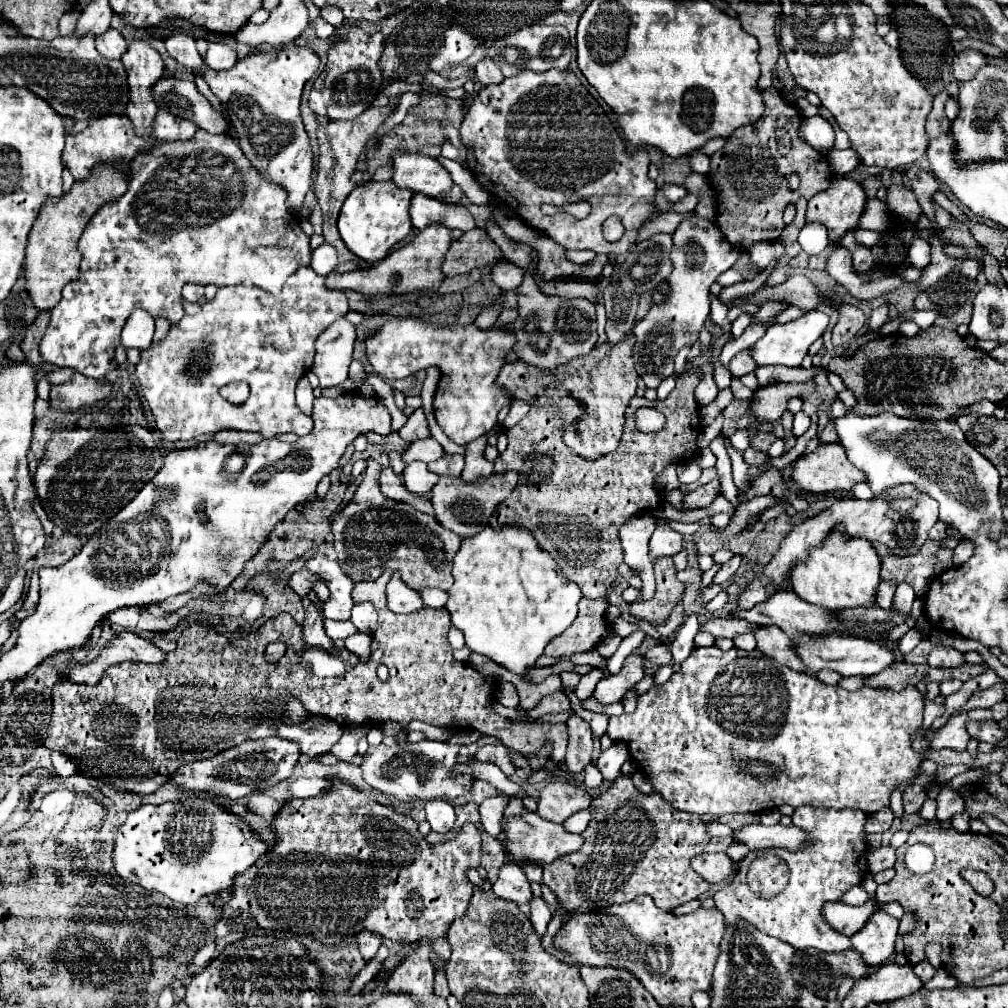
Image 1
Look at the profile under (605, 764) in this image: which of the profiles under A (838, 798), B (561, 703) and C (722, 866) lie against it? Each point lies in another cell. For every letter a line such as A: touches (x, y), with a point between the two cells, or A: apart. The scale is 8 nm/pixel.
A: touches (625, 747)
B: apart
C: apart

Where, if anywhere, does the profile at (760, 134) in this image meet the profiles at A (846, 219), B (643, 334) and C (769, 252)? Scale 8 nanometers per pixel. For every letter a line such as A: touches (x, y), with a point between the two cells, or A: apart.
A: touches (826, 189)
B: touches (728, 240)
C: touches (762, 240)

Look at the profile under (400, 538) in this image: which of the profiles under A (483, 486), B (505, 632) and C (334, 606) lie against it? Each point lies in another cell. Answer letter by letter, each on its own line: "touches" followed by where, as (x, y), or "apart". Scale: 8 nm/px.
A: touches (447, 529)
B: touches (452, 565)
C: touches (344, 571)

